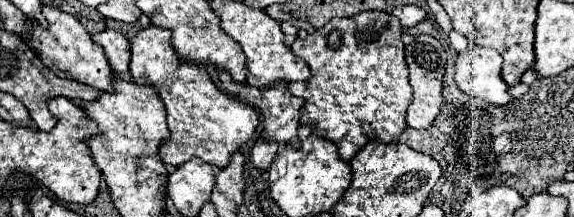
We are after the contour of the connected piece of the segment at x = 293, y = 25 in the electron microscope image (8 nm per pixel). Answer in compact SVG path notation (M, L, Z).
M285 21L285 23L281 23L281 29L283 29L283 35L285 35L285 45L287 47L291 47L293 45L293 41L295 41L295 37L297 37L297 31L301 29L301 27L309 27L307 23L303 23L303 21Z

